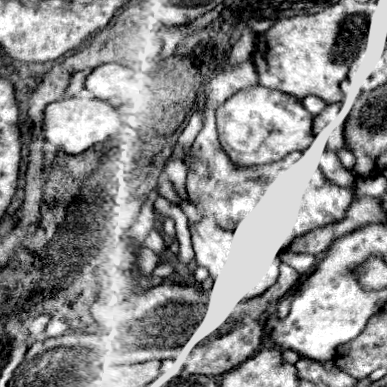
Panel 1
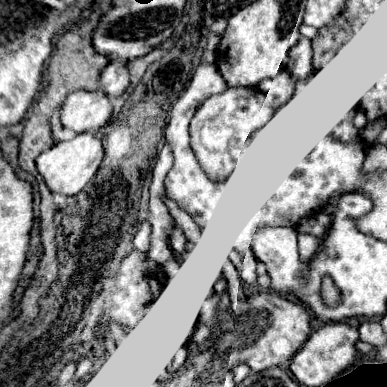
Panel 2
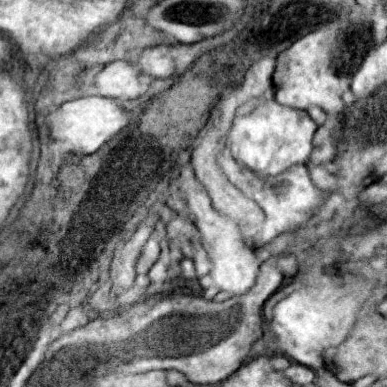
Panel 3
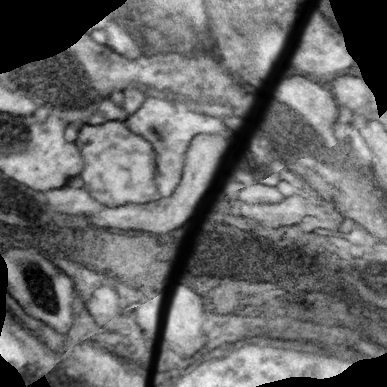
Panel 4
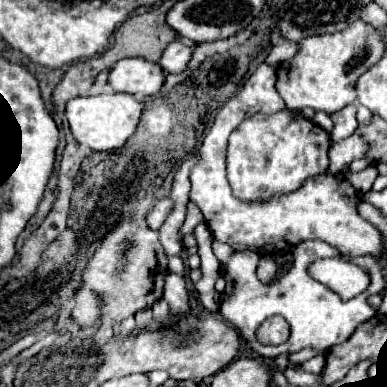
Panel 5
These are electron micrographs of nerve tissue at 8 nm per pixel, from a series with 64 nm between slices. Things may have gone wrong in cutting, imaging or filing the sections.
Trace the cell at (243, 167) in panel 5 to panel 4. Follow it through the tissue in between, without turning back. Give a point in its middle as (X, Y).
(120, 167)

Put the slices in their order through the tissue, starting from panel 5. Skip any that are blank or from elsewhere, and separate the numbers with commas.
5, 2, 1, 3, 4

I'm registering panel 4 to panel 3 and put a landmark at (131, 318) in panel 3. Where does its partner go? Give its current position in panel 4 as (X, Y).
(329, 183)

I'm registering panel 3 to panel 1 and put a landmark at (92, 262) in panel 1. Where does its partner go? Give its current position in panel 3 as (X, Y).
(101, 258)

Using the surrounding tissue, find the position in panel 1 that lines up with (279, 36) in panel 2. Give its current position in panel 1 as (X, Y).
(337, 58)

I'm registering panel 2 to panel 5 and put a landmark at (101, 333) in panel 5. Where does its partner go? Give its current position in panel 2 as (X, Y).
(160, 384)

